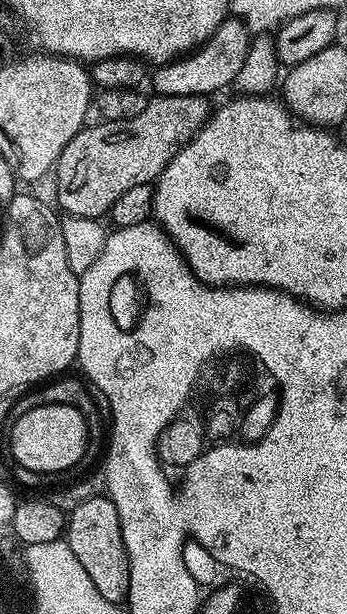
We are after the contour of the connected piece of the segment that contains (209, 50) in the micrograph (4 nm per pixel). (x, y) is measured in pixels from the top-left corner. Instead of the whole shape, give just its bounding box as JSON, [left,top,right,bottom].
[150,17,249,97]

